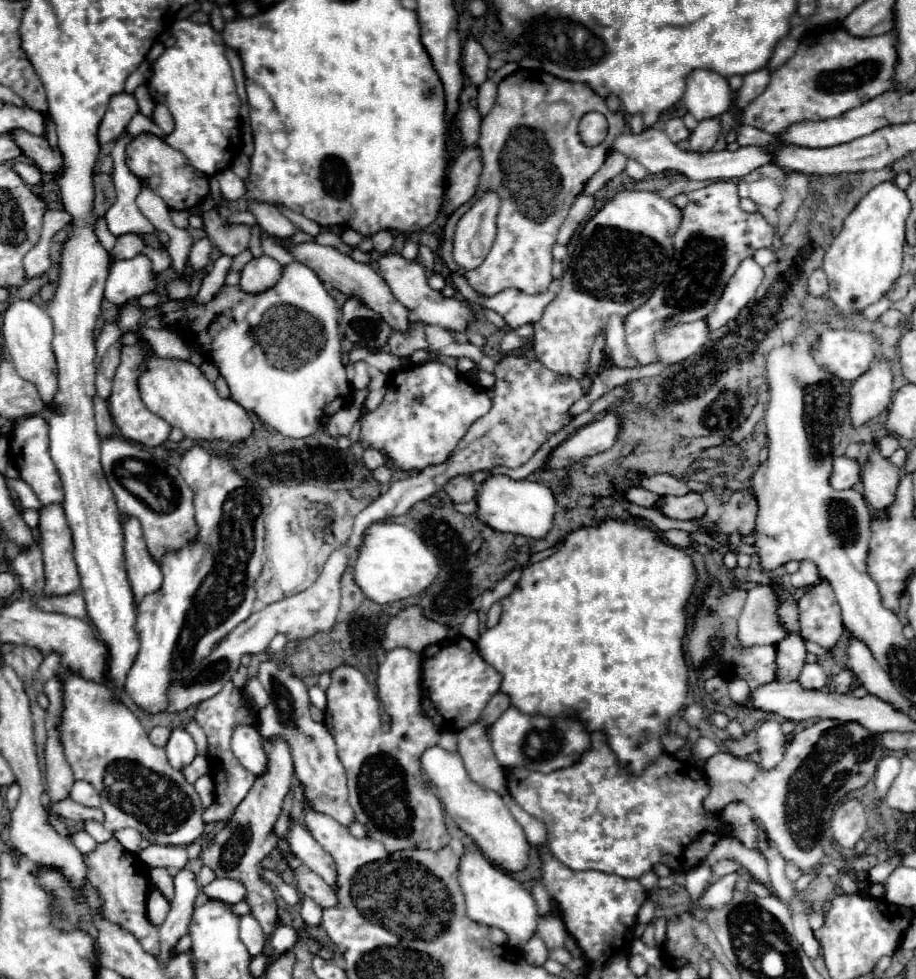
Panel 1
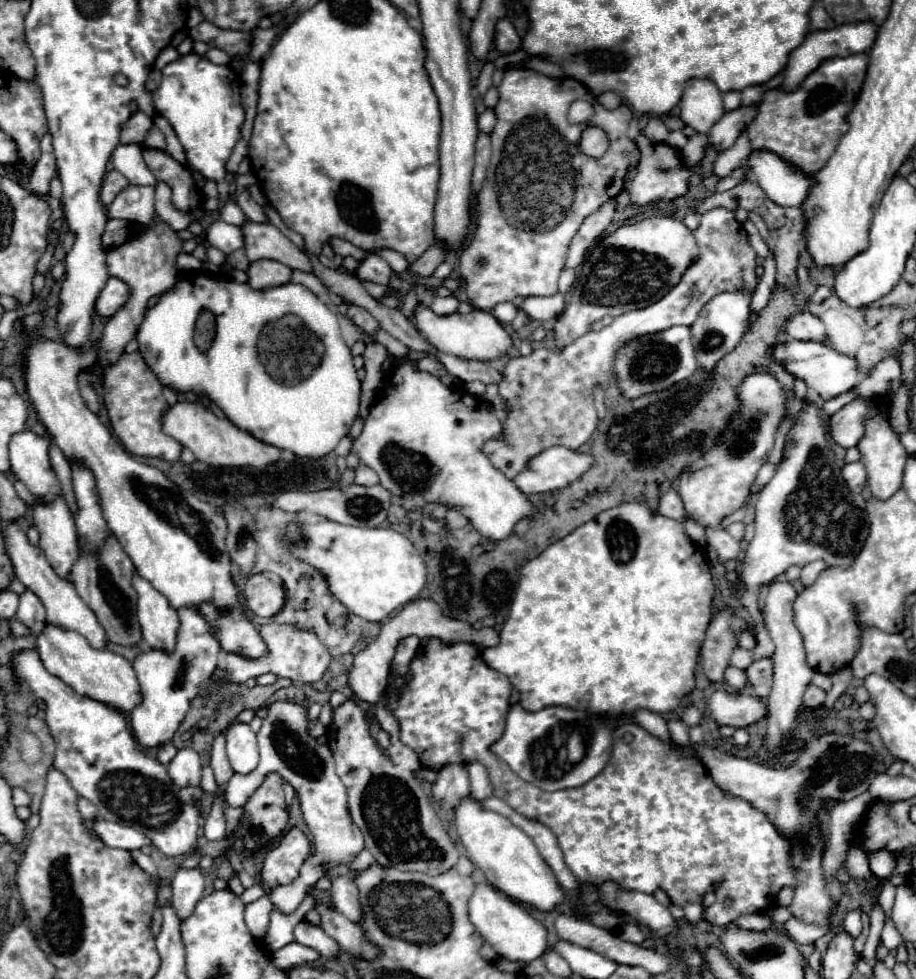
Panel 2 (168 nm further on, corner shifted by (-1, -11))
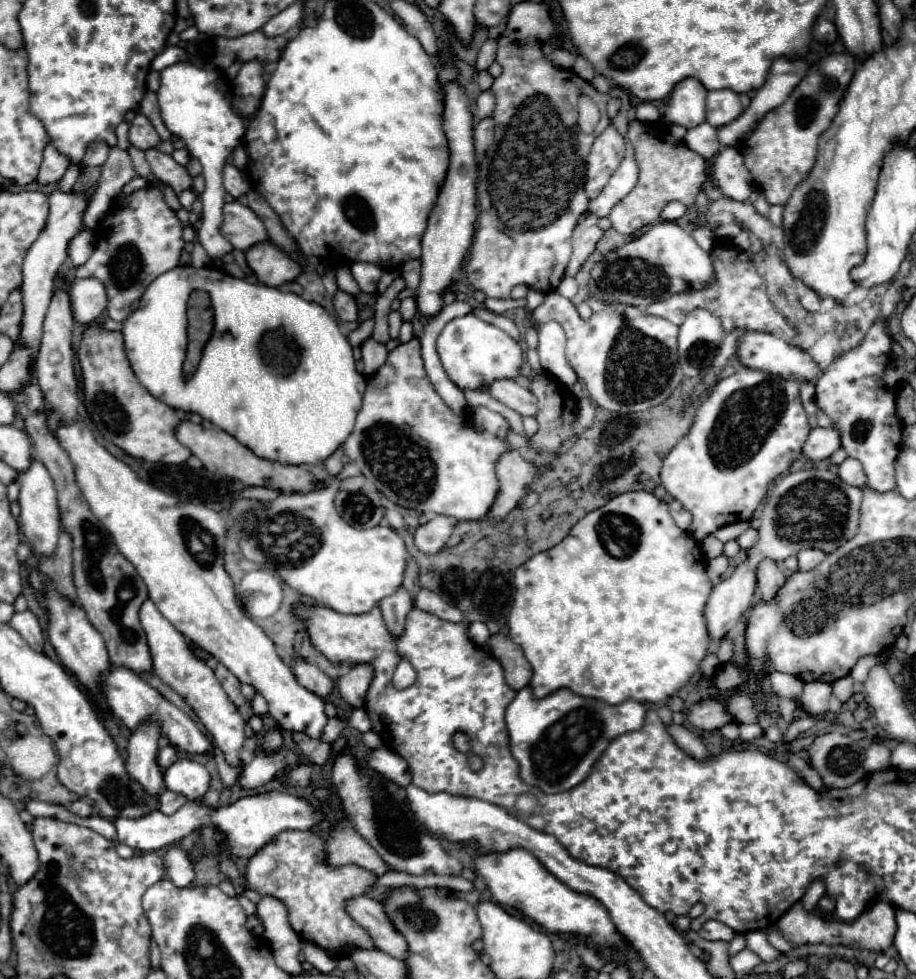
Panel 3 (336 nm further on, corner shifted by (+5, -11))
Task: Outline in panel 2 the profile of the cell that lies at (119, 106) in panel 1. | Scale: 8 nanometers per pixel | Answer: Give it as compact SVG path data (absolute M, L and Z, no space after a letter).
M136 111L120 129L120 143L142 143L146 131L150 129L152 119L142 111Z

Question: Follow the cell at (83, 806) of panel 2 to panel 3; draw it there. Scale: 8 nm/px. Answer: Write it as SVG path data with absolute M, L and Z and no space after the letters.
M78 799L78 801L70 803L70 811L76 813L78 817L90 817L92 815L92 805L86 803L84 799Z

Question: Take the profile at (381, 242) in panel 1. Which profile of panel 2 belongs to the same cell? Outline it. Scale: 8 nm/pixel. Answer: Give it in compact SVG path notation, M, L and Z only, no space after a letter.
M370 253L358 269L358 279L366 279L366 281L374 281L374 283L382 283L388 285L392 275L390 265L378 255L378 253Z

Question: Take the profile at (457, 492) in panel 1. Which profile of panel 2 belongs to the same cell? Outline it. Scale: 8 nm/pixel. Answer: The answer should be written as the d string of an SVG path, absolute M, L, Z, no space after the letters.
M450 509L446 515L446 523L450 529L458 529L458 527L466 527L468 525L468 517L464 517L460 511Z

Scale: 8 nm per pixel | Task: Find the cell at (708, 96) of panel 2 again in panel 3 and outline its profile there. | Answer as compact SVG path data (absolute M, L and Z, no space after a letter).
M682 79L670 93L668 111L662 117L666 125L684 125L692 129L706 121L706 89L698 79Z

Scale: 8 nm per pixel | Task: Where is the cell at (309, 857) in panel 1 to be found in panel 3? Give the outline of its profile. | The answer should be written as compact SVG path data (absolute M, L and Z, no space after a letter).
M366 895L354 897L346 905L348 913L352 915L358 925L362 925L370 937L374 939L376 947L400 961L406 961L408 957L408 943L400 931L394 929L390 917L386 915L386 909L380 901L370 899Z

